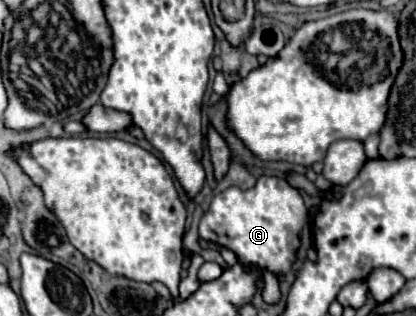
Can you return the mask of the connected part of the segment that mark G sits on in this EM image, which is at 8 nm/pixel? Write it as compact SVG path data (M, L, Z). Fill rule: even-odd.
M262 175L248 191L230 187L216 197L202 215L198 227L200 237L232 249L242 263L256 263L260 269L288 273L294 261L294 251L300 245L298 233L308 217L300 191L282 177ZM212 231L216 239L212 239Z

